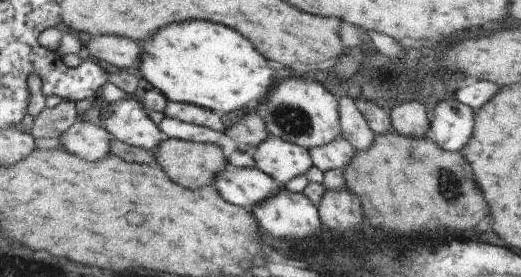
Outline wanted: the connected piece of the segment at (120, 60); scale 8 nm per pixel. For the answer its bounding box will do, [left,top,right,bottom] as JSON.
[85,35,144,70]

